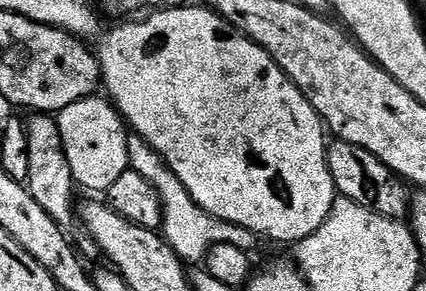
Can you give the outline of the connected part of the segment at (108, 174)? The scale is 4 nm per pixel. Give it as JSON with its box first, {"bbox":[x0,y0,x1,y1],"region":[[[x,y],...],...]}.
{"bbox":[58,95,128,195],"region":[[[93,95],[82,99],[78,103],[70,103],[70,107],[66,107],[58,115],[60,123],[60,134],[62,135],[62,143],[66,151],[66,159],[70,159],[70,171],[72,172],[73,182],[77,186],[80,185],[84,189],[89,189],[89,194],[104,195],[107,194],[110,187],[114,187],[114,183],[128,167],[128,134],[126,122],[121,117],[120,112],[116,110],[111,100],[105,99],[103,96]]]}

